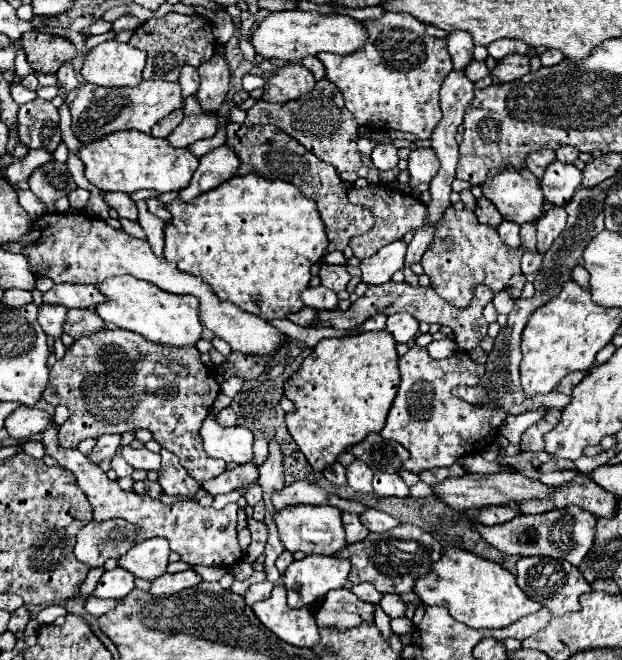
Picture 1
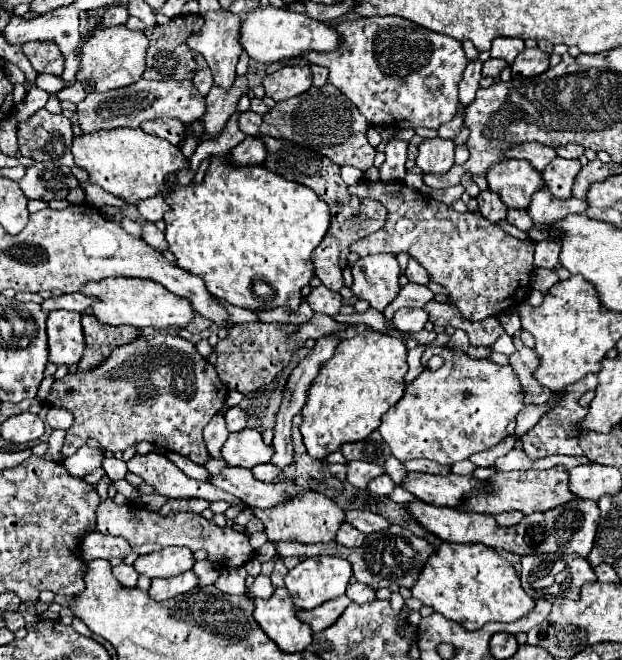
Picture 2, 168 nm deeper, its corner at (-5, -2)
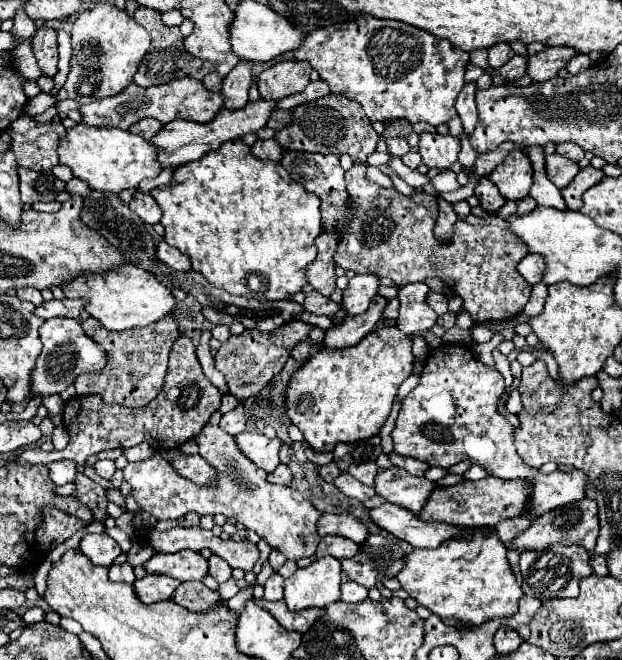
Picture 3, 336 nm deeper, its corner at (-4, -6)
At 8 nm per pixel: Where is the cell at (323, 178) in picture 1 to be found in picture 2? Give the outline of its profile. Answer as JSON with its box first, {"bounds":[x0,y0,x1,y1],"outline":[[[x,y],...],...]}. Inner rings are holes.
{"bounds":[262,136,386,292],"outline":[[[262,136],[266,148],[268,148],[268,158],[264,162],[264,166],[288,180],[294,180],[294,182],[300,182],[308,188],[312,188],[330,208],[330,228],[328,228],[328,234],[324,236],[324,240],[320,242],[320,246],[314,250],[312,258],[314,258],[314,270],[316,270],[316,276],[322,280],[322,284],[334,292],[338,292],[342,286],[344,286],[344,280],[342,280],[342,268],[340,268],[340,262],[338,262],[338,256],[340,256],[340,250],[344,246],[350,246],[356,240],[376,232],[382,224],[384,224],[384,218],[386,218],[386,210],[380,202],[372,200],[372,198],[358,198],[358,196],[350,196],[348,190],[346,190],[346,184],[344,180],[340,178],[340,166],[334,164],[330,158],[318,154],[318,152],[312,152],[304,146],[298,146],[294,142],[288,142],[288,140],[280,140],[280,138],[268,138],[268,136]]]}

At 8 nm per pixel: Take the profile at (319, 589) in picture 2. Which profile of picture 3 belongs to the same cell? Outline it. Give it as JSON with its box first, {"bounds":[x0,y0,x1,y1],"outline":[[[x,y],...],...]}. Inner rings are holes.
{"bounds":[285,556,341,612],"outline":[[[325,556],[321,560],[311,562],[307,568],[297,568],[293,576],[285,580],[285,602],[291,612],[305,610],[305,608],[325,608],[331,602],[337,602],[341,598],[341,562]]]}

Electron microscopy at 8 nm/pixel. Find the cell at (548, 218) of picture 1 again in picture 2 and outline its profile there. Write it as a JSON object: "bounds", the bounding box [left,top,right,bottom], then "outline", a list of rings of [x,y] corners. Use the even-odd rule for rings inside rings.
{"bounds":[534,242,560,268],"outline":[[[536,242],[536,252],[534,252],[534,266],[536,268],[556,268],[558,266],[558,254],[560,246],[556,242]]]}

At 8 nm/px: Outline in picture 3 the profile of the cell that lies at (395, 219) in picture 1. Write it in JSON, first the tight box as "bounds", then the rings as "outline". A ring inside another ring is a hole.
{"bounds":[335,164,531,322],"outline":[[[355,164],[345,172],[347,192],[355,204],[355,220],[351,226],[355,236],[349,236],[349,228],[343,234],[335,252],[337,266],[357,274],[387,276],[397,286],[439,278],[461,296],[463,308],[471,314],[473,322],[509,320],[525,308],[531,284],[521,278],[517,264],[527,254],[527,248],[511,234],[505,220],[491,216],[489,224],[475,226],[457,222],[451,240],[439,242],[433,230],[437,222],[437,202],[431,206],[427,192],[403,196],[395,188],[379,188],[365,180],[365,168],[363,164]],[[419,208],[423,208],[423,218],[417,216]]]}

